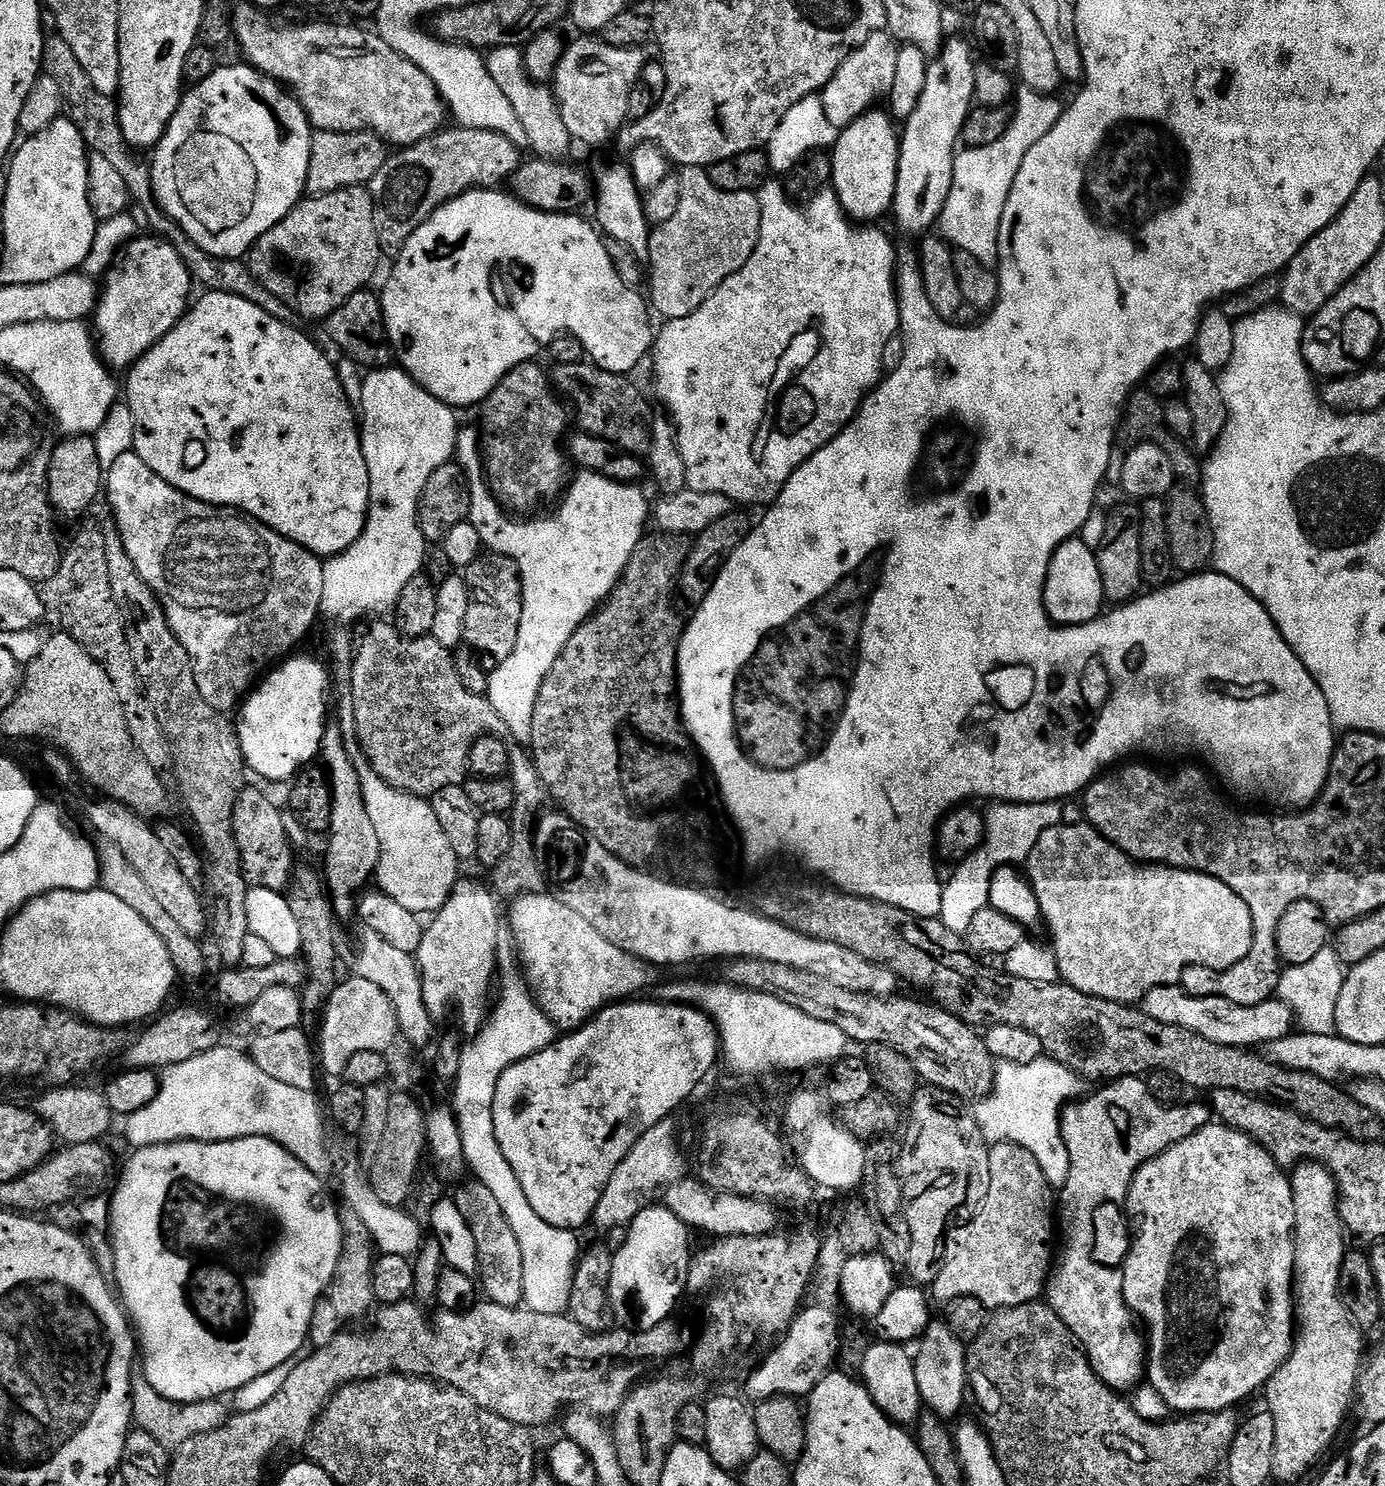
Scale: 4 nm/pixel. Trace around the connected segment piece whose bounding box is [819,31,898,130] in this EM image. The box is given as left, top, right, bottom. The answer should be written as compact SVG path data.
M887 31L876 32L860 48L838 66L838 74L819 93L826 118L837 130L850 126L860 115L873 107L875 100L883 101L894 86L894 69L898 63L898 44Z

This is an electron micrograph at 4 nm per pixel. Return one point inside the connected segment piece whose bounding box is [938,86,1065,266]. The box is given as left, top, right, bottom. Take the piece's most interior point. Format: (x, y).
(983, 177)

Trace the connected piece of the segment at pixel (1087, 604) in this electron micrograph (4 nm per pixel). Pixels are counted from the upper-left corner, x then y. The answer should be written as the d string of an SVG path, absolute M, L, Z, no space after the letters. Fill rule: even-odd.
M1073 538L1062 542L1058 550L1054 550L1046 574L1044 605L1052 623L1061 626L1085 624L1097 619L1106 608L1102 574L1098 570L1098 558L1093 545L1090 546L1080 539L1084 538Z

